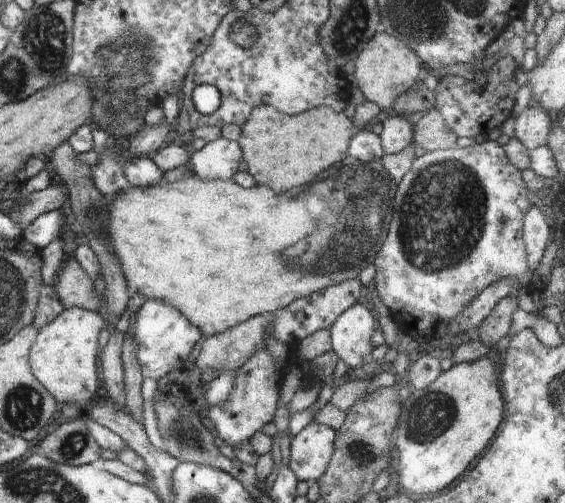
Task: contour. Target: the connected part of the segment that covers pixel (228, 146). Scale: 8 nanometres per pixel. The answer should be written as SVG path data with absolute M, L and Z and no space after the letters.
M220 138L206 142L200 150L190 155L189 166L200 179L232 180L243 159L237 141Z

